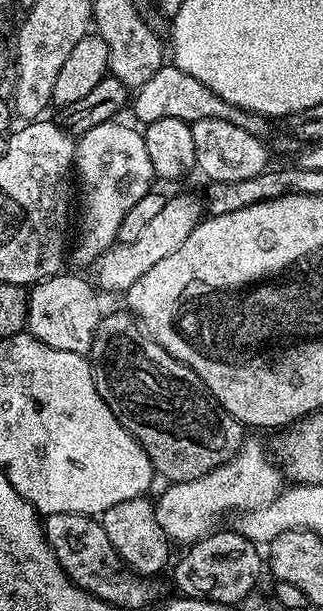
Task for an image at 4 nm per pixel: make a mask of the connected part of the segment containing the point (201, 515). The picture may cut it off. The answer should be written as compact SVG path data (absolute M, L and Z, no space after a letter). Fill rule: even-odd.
M244 438L238 453L225 465L188 483L167 485L163 496L154 500L157 525L161 525L172 544L190 545L216 530L222 524L219 522L223 515L230 511L246 513L269 505L285 487L284 472L276 460L275 463L271 460L270 453L263 448L261 440Z

